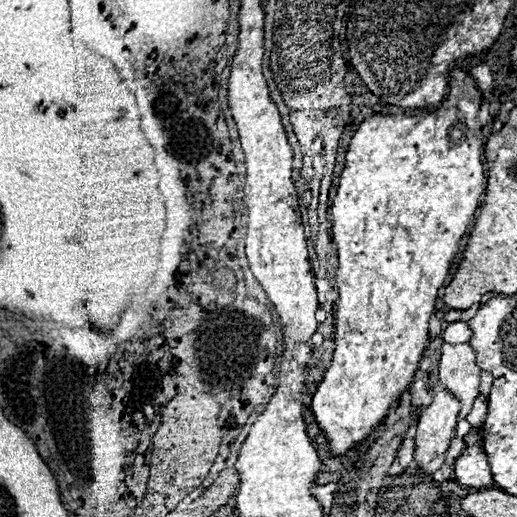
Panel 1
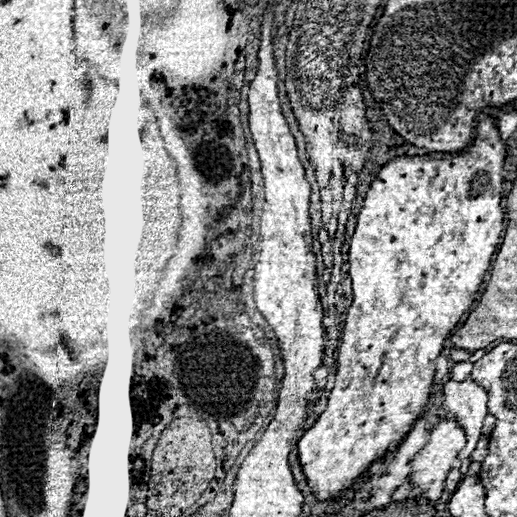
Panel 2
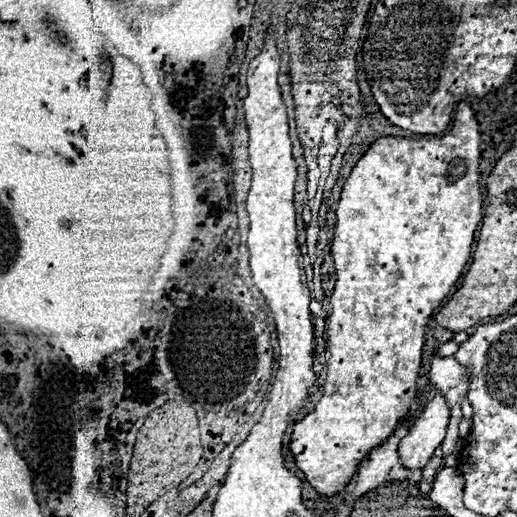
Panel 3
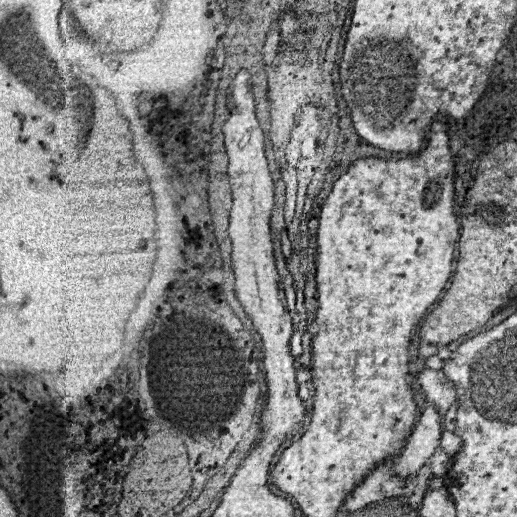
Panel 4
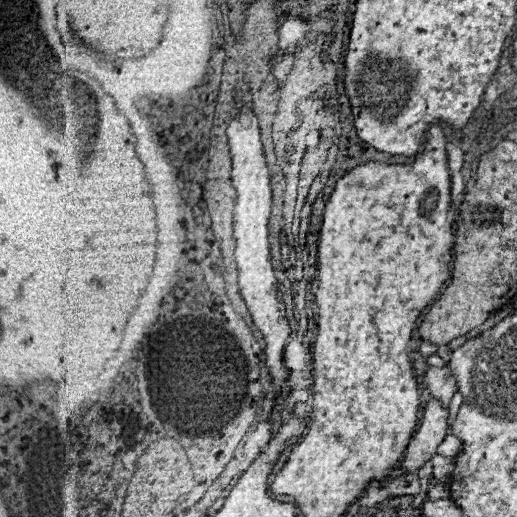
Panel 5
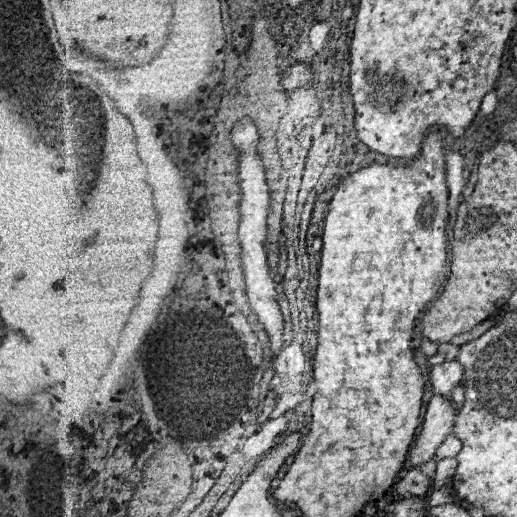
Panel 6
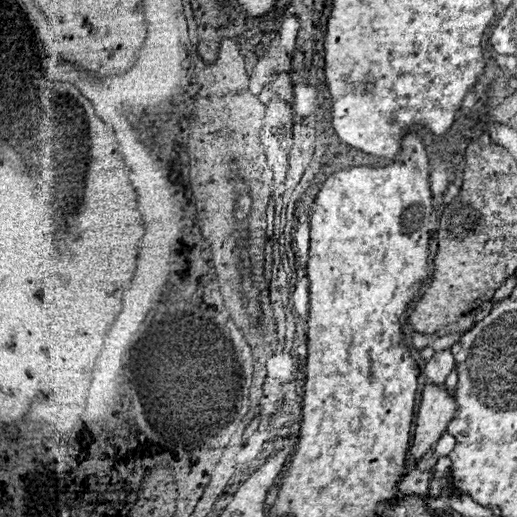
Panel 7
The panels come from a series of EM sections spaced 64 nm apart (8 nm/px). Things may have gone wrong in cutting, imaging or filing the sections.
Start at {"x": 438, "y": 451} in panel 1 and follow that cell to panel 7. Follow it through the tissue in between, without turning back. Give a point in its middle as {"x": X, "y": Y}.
{"x": 436, "y": 408}

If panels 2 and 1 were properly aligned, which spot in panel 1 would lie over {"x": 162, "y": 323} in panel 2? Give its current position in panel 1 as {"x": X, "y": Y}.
{"x": 169, "y": 298}

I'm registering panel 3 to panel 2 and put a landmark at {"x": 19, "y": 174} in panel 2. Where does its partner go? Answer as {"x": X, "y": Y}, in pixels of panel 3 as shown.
{"x": 41, "y": 147}

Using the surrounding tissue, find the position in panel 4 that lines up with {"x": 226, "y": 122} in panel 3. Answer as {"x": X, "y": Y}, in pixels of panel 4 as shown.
{"x": 203, "y": 146}

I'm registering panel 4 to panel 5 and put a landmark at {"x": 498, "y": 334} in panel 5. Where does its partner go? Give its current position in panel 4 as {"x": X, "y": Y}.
{"x": 498, "y": 334}

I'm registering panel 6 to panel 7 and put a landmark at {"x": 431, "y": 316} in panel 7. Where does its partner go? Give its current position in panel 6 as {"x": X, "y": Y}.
{"x": 442, "y": 323}

